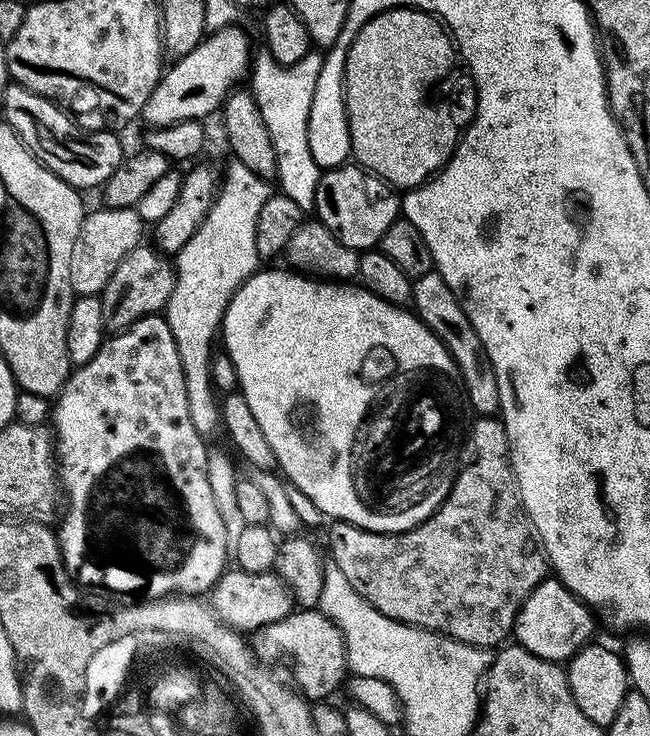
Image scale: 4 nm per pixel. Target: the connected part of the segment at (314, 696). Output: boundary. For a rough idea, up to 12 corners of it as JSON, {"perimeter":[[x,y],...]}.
{"perimeter":[[293,610],[259,629],[305,700],[345,683],[340,627]]}

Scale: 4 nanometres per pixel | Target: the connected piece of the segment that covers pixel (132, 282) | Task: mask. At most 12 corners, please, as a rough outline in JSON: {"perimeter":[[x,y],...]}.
{"perimeter":[[141,242],[99,293],[105,329],[163,313],[173,261]]}

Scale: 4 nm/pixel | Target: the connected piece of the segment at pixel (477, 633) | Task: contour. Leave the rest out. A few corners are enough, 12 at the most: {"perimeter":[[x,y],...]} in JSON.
{"perimeter":[[503,419],[420,525],[326,552],[386,618],[492,650],[549,575]]}

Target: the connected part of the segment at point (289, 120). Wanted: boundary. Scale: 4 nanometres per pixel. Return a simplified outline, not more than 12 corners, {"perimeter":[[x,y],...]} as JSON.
{"perimeter":[[324,56],[250,64],[279,191],[306,214],[322,171],[308,123]]}

